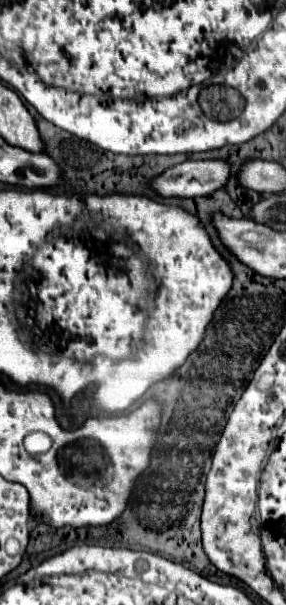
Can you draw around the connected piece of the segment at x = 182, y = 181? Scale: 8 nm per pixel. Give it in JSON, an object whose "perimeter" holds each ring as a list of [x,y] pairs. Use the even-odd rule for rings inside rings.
{"perimeter":[[[184,161],[150,181],[160,197],[202,197],[222,189],[228,181],[226,161]]]}

